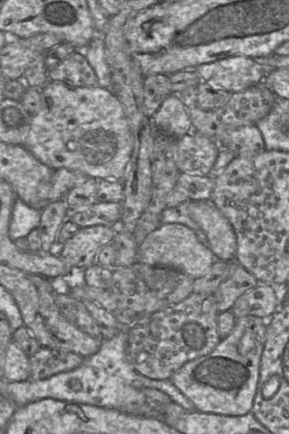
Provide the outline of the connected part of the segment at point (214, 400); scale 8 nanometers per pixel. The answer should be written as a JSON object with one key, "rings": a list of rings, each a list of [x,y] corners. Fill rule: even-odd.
{"rings":[[[255,316],[237,318],[231,333],[215,349],[186,363],[171,377],[172,383],[192,402],[195,410],[229,416],[251,412],[260,377],[267,320]]]}

